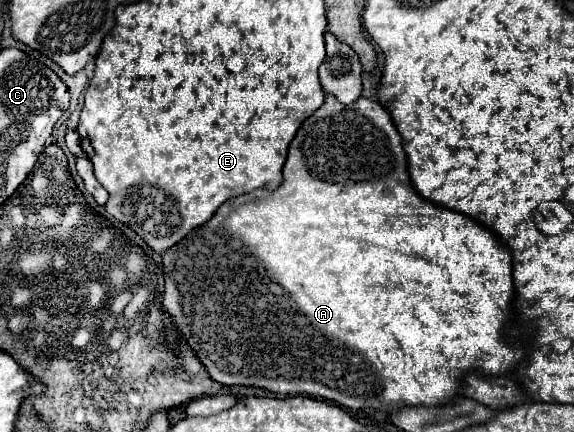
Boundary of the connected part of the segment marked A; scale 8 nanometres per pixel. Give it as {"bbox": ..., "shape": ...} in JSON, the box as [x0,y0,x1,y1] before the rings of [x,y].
{"bbox":[161,95,529,415],"shape":[[[327,95],[325,103],[299,127],[295,139],[291,141],[287,163],[283,167],[283,183],[275,191],[257,189],[225,201],[211,221],[193,229],[185,239],[169,247],[161,259],[165,269],[165,311],[171,315],[175,331],[179,331],[185,343],[205,365],[209,377],[221,385],[251,385],[283,395],[307,393],[335,401],[349,409],[371,407],[393,415],[415,405],[449,405],[457,397],[463,397],[461,391],[465,373],[471,373],[475,365],[479,367],[477,361],[483,359],[485,375],[501,375],[519,367],[529,351],[529,335],[523,335],[523,339],[517,337],[515,341],[511,339],[511,329],[517,325],[513,311],[515,295],[511,277],[511,249],[469,215],[425,201],[415,191],[409,179],[409,163],[401,135],[391,119],[391,113],[375,99],[359,97],[353,105],[341,105],[333,95]]]}

